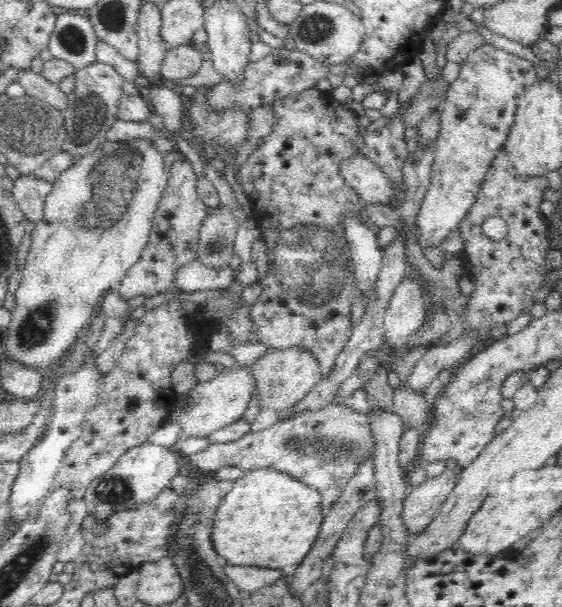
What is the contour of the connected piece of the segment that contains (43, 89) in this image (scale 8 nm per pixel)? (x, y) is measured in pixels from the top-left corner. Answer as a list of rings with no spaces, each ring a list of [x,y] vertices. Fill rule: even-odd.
[[[28,70],[22,71],[20,76],[16,79],[25,88],[26,95],[33,96],[49,105],[61,109],[63,112],[68,106],[68,95],[59,89],[57,83],[51,83],[46,80],[42,74],[36,74]]]

